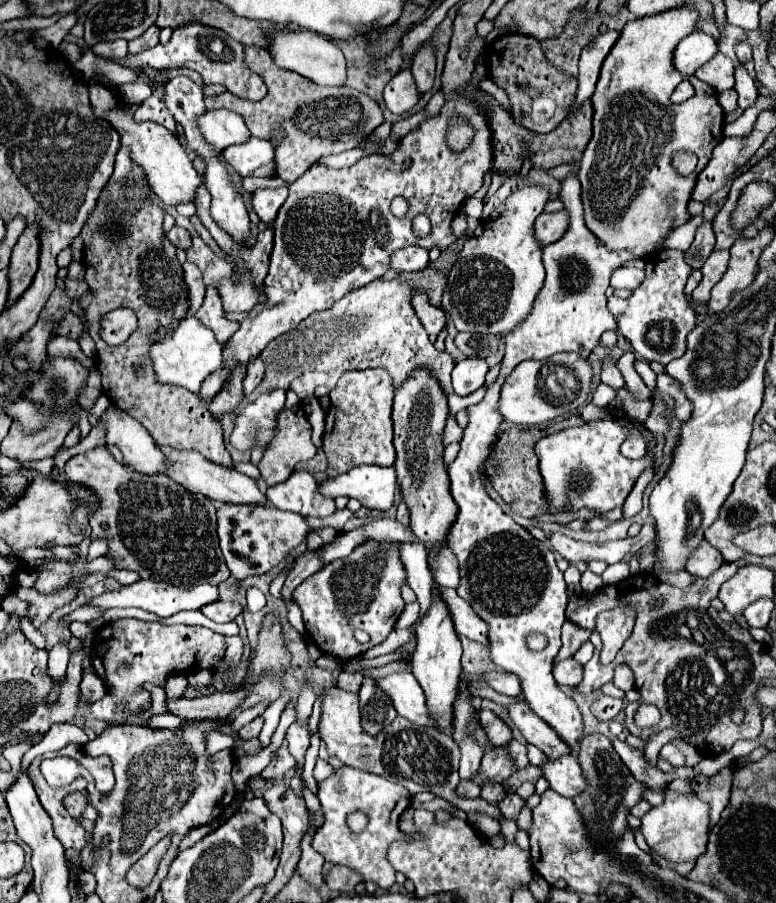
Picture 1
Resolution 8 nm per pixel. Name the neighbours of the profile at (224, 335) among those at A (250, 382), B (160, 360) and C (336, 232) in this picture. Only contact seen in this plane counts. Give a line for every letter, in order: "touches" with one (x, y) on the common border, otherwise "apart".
A: apart
B: touches (209, 328)
C: touches (233, 334)

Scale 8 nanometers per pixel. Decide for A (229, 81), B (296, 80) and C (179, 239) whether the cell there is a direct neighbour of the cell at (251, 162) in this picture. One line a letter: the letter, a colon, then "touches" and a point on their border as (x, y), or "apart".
A: apart
B: touches (274, 161)
C: apart

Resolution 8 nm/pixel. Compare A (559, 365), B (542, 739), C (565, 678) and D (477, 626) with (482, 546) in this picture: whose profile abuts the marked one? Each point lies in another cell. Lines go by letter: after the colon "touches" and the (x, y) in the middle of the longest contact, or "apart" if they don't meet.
A: touches (497, 401)
B: touches (547, 724)
C: touches (553, 676)
D: touches (475, 612)

